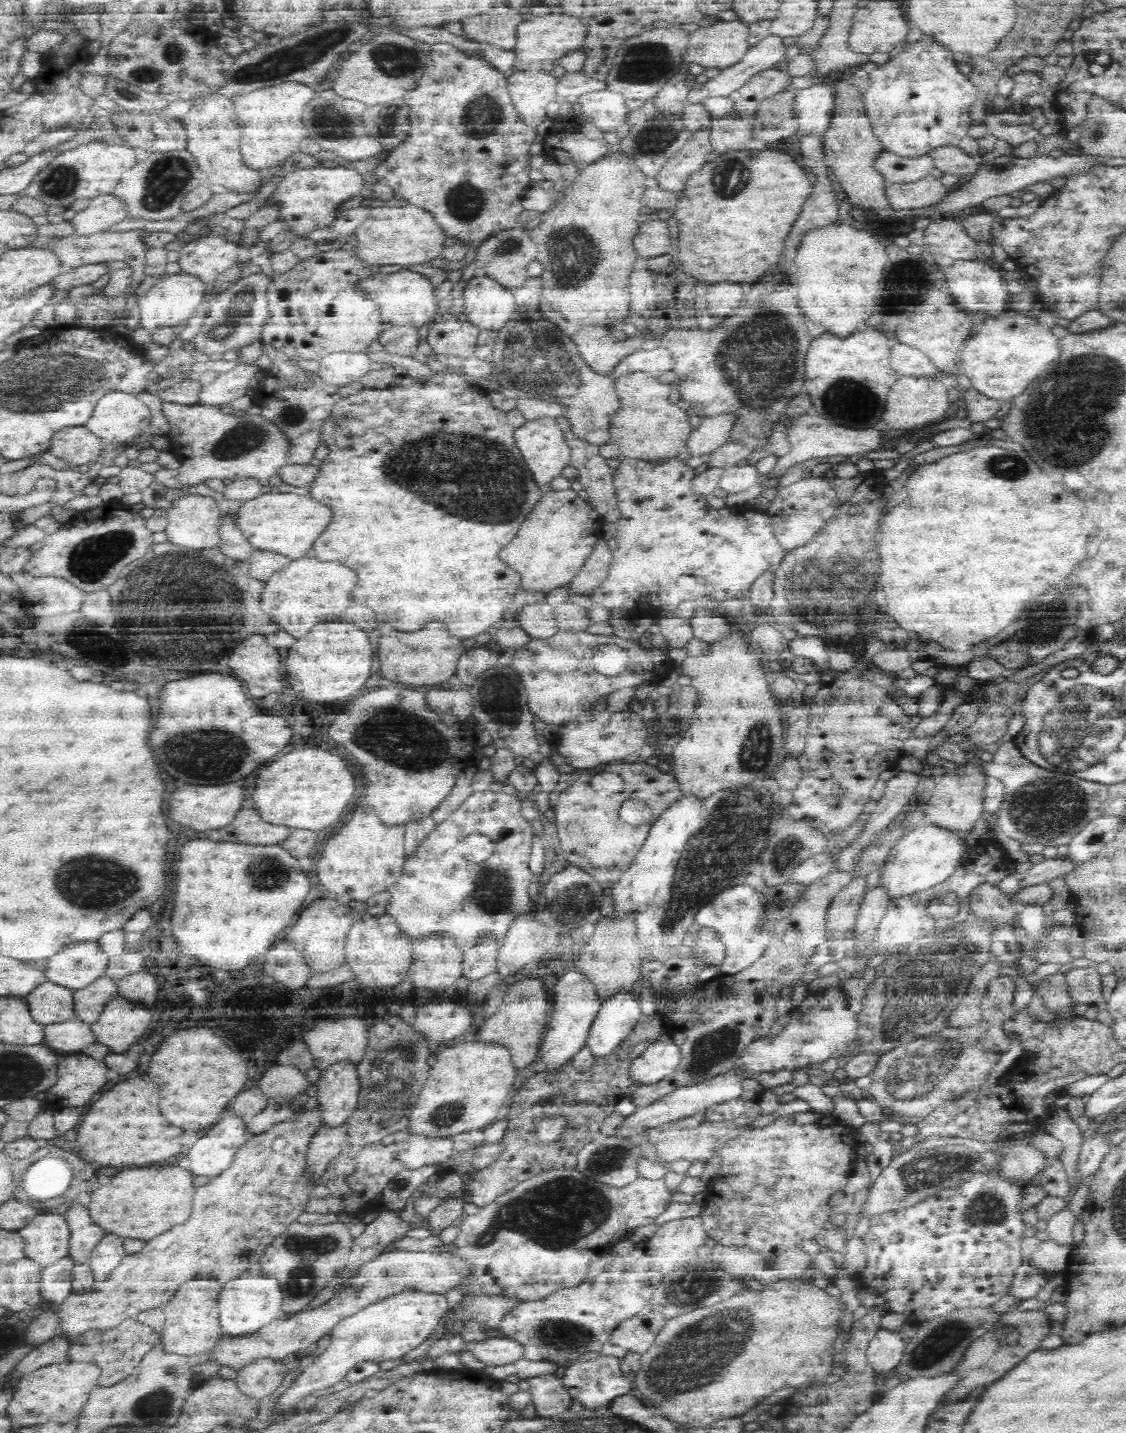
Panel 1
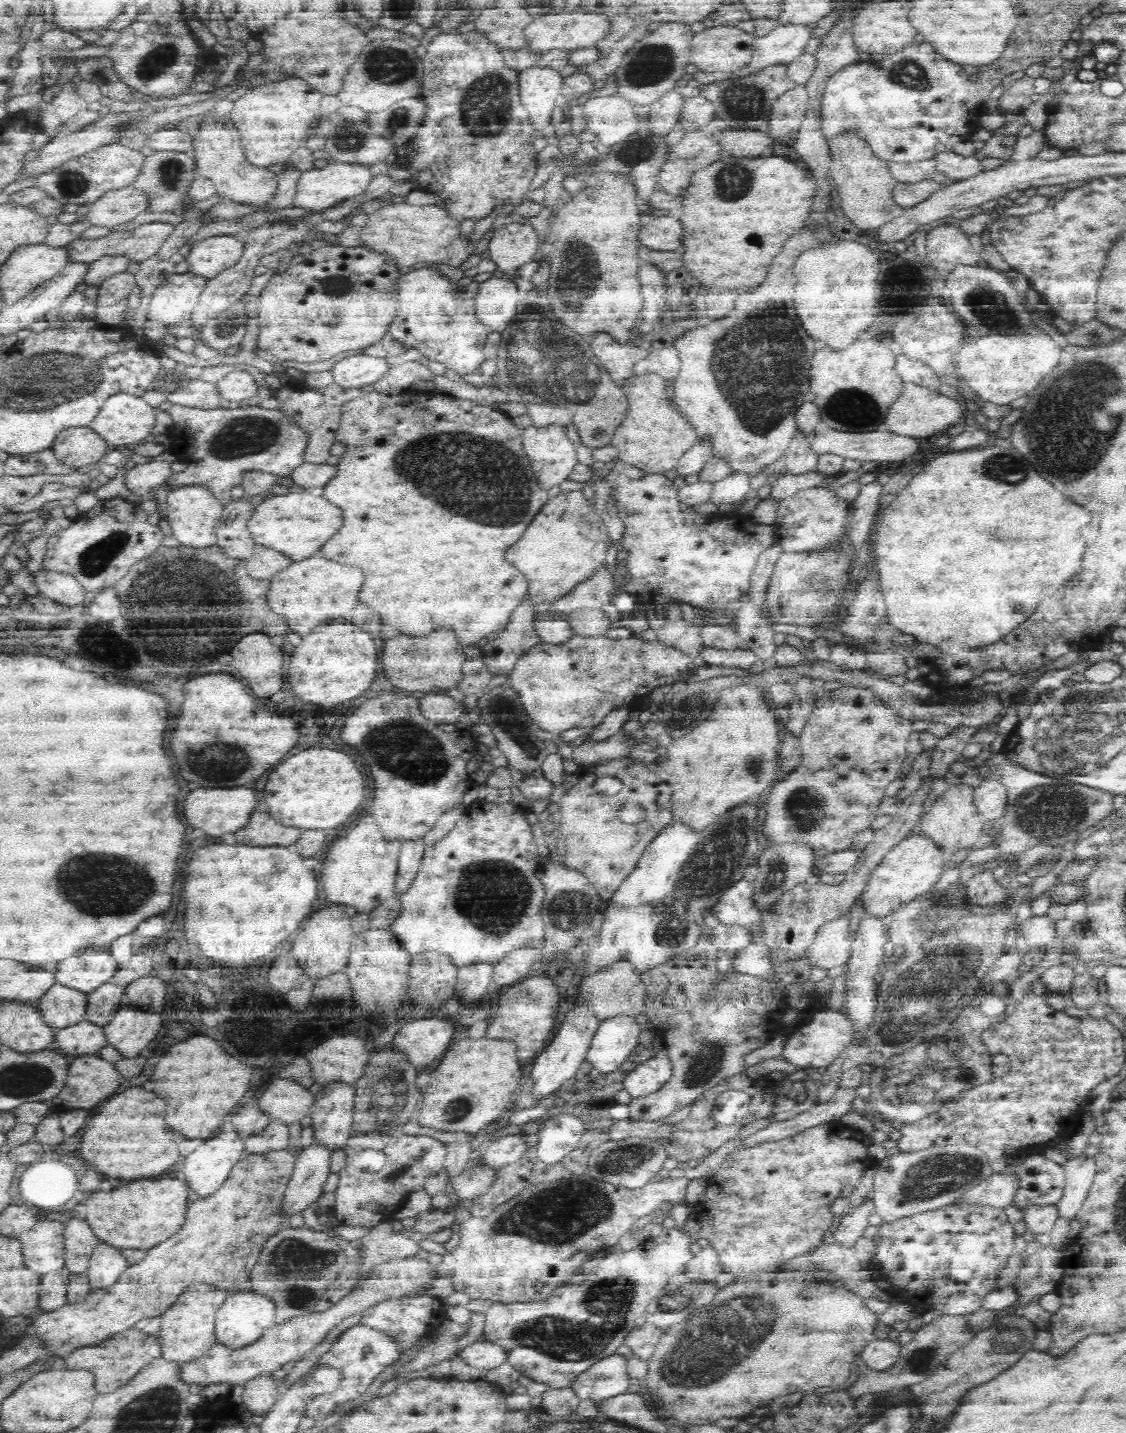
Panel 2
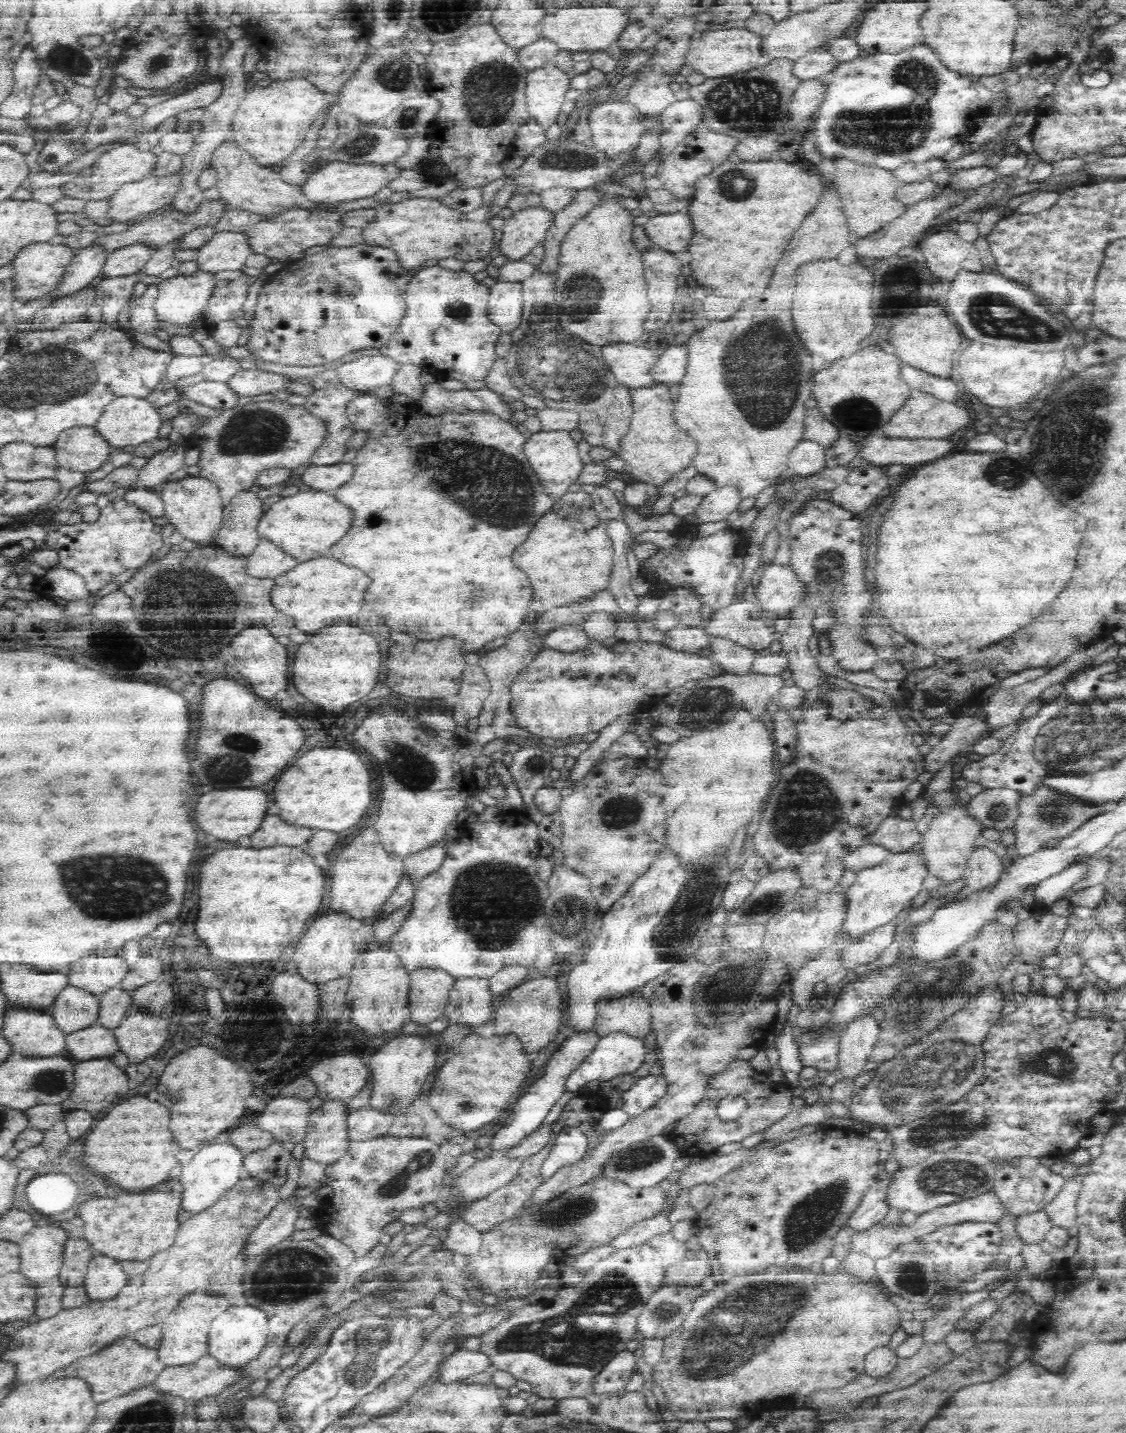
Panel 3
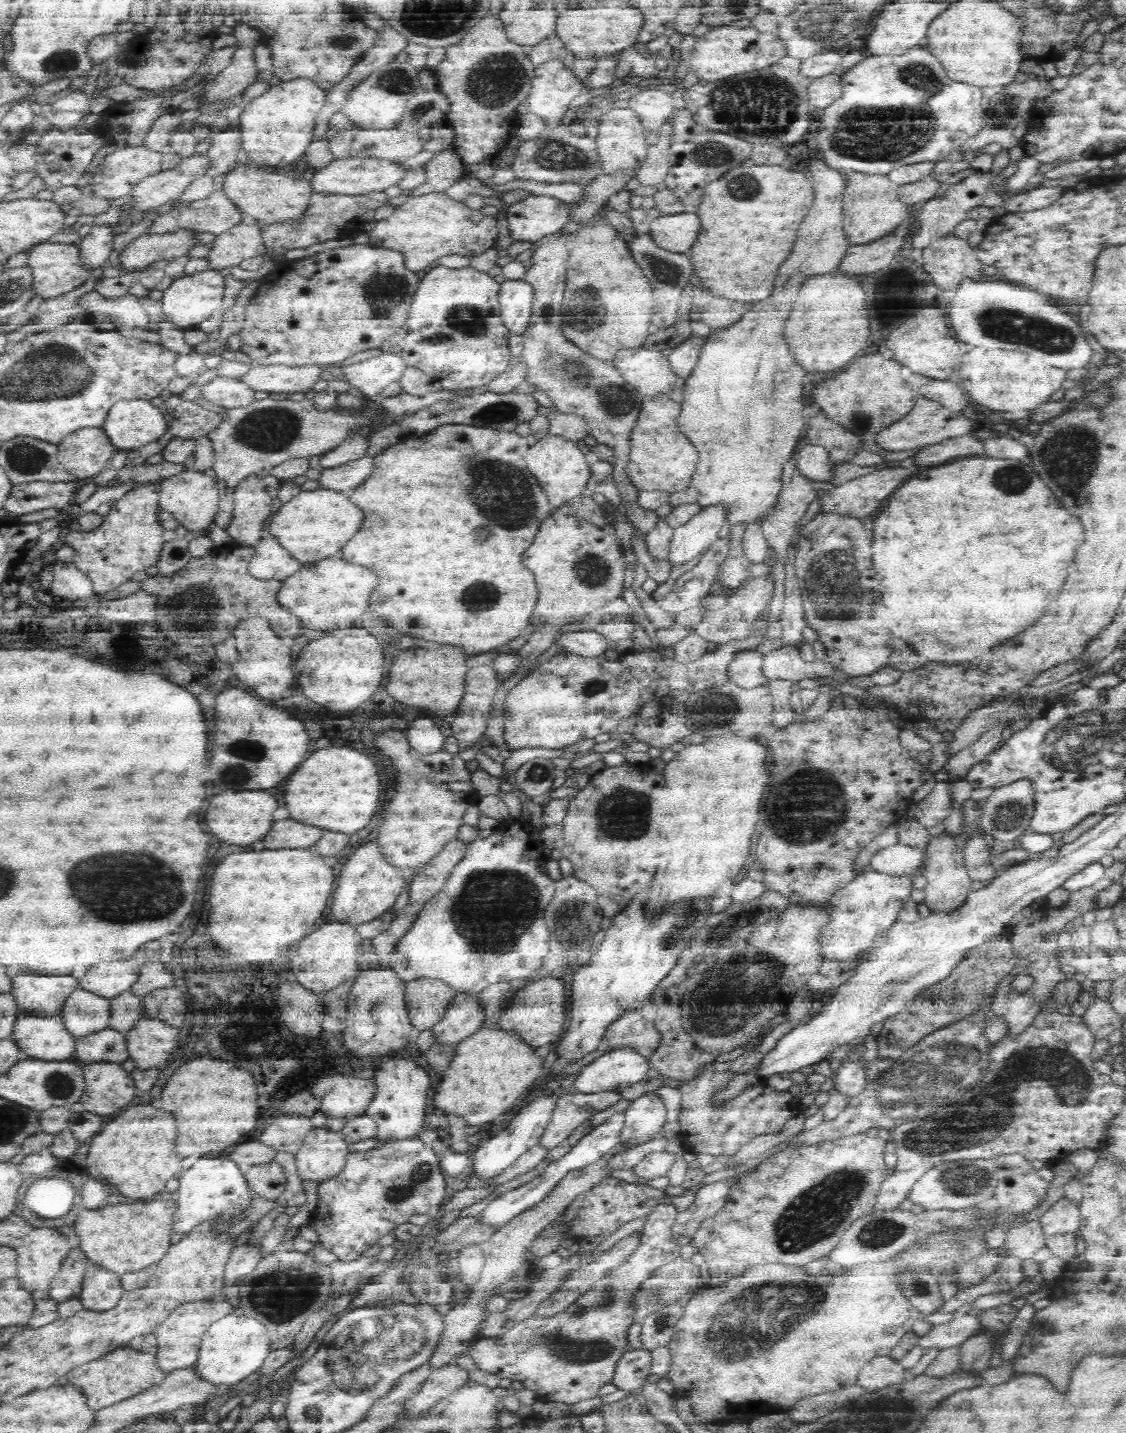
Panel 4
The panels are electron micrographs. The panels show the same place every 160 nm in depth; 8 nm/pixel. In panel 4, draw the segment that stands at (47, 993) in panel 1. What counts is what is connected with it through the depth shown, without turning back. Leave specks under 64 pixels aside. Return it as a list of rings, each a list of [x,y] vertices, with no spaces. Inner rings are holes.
[[[78,987],[66,996],[58,1014],[64,1029],[78,1037],[108,1027],[109,1011],[110,999]]]

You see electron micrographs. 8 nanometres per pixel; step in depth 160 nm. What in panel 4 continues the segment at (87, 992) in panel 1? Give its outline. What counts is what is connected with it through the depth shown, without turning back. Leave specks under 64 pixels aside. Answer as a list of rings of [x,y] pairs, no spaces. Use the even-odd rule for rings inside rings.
[[[130,990],[110,998],[110,1011],[108,1012],[108,1026],[117,1031],[125,1032],[144,1016],[139,996]]]

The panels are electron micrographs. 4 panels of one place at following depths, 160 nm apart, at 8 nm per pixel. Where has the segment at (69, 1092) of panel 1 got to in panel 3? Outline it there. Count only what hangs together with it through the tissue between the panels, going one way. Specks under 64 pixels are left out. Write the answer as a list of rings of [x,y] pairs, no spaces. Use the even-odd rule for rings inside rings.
[[[109,1057],[80,1061],[72,1070],[72,1090],[60,1106],[72,1110],[102,1110],[118,1102],[128,1090],[128,1077]]]

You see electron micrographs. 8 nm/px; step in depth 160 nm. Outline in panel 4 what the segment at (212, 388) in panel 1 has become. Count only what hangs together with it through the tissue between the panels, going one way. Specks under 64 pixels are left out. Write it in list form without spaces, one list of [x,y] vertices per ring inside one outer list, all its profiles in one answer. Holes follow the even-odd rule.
[[[254,364],[239,380],[250,391],[262,390],[266,393],[307,393],[319,380],[321,368],[306,366],[300,368],[280,365]]]

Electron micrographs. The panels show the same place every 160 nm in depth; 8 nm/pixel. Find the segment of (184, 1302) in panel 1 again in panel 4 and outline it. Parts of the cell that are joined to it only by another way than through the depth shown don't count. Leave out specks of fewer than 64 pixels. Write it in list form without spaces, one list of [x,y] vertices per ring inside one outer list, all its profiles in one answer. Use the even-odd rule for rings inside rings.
[[[188,1300],[186,1304],[180,1304],[164,1324],[160,1324],[156,1330],[158,1350],[157,1364],[164,1373],[170,1373],[180,1368],[196,1366],[202,1350],[201,1345],[208,1328],[214,1320],[232,1314],[234,1306],[229,1301],[214,1302],[214,1300]]]

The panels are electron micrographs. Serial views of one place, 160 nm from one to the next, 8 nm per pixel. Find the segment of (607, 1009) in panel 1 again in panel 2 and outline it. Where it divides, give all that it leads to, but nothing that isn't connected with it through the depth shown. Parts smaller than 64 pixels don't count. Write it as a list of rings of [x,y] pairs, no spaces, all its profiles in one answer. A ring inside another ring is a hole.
[[[614,1014],[600,1020],[586,1059],[600,1073],[615,1071],[638,1044],[640,1031],[636,1016],[631,1014]]]

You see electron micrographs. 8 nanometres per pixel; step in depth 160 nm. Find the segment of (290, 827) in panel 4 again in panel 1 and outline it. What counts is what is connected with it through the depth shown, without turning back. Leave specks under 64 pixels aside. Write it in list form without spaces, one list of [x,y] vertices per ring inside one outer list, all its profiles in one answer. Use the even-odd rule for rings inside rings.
[[[240,810],[228,826],[218,828],[216,832],[222,840],[263,846],[277,845],[290,834],[286,826],[268,824],[254,810]]]

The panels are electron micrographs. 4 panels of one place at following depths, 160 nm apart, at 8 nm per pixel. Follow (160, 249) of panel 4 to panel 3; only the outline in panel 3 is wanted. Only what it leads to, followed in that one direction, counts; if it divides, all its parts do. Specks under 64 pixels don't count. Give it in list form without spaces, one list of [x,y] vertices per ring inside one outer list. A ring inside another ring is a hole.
[[[142,245],[125,246],[108,253],[100,270],[103,278],[114,278],[136,273],[143,268],[152,249]]]

